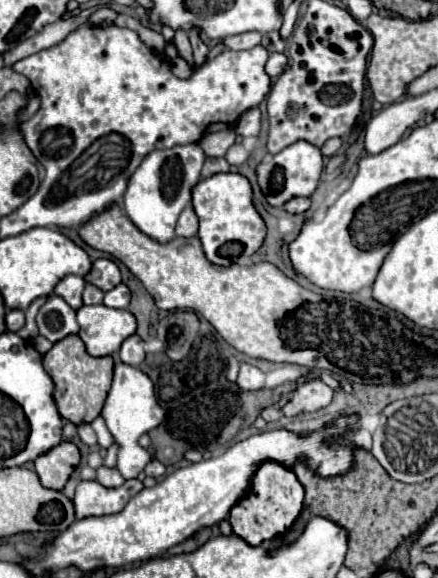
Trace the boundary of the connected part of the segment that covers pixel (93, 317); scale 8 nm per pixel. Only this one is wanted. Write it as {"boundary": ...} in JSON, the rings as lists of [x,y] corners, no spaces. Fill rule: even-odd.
{"boundary":[[[82,306],[78,310],[80,338],[90,356],[116,354],[122,342],[136,332],[136,320],[128,310],[98,306]]]}

